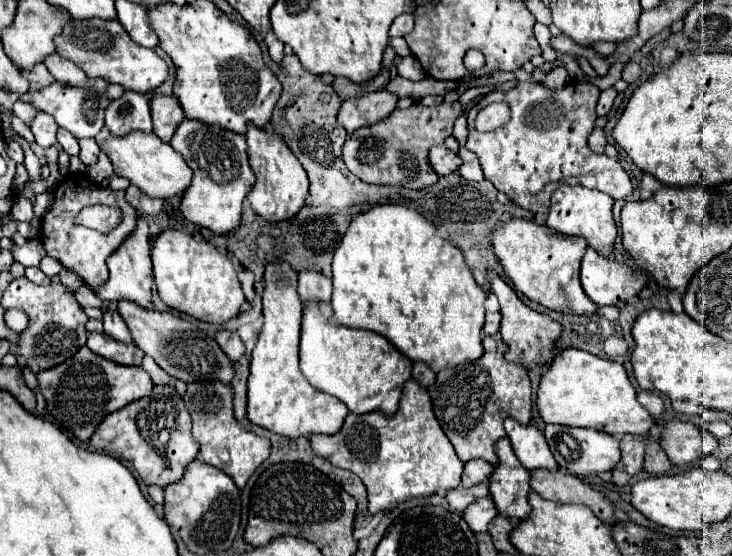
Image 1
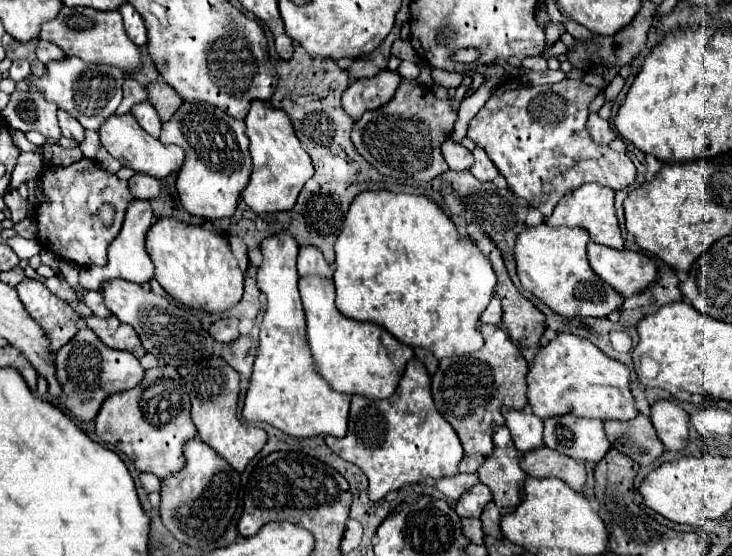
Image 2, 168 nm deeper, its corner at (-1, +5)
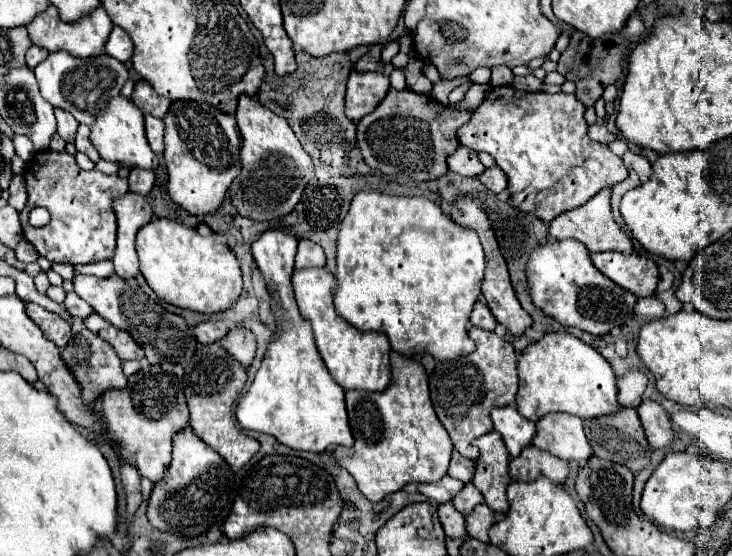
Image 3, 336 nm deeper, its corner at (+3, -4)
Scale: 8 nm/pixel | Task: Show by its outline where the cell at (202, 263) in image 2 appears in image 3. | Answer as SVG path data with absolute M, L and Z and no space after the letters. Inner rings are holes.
M155 216L137 232L137 254L141 274L151 290L173 306L215 314L231 308L241 294L239 262L217 236L201 236L195 228Z

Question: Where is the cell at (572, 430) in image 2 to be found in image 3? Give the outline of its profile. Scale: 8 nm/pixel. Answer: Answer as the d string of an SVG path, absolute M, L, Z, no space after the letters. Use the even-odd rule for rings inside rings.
M547 414L537 420L533 446L547 450L563 460L587 462L593 450L583 432L583 422L573 414Z

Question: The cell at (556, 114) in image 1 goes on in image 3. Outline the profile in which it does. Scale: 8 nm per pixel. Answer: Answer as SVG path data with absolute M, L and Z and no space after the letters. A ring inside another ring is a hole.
M513 86L491 88L473 118L459 128L461 146L489 152L509 180L511 204L523 212L537 214L551 222L561 212L569 212L589 202L603 188L611 188L627 178L623 160L605 144L591 140L583 118L585 106L575 94L519 92Z

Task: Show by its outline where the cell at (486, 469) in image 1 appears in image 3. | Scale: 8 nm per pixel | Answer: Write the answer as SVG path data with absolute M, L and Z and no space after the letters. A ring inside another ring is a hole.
M453 450L447 474L457 478L457 480L461 480L461 482L471 482L473 472L475 472L475 462L469 460L469 458L463 458L457 450Z

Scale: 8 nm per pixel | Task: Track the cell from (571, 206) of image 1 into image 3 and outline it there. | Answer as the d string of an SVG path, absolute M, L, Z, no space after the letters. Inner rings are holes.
M601 190L587 204L557 216L549 224L549 236L553 240L573 238L577 242L583 242L589 248L589 252L607 252L607 250L615 250L615 252L623 252L623 254L633 252L631 238L619 228L619 224L613 218L613 212L611 212L611 206L609 206L609 198L611 198L611 190Z

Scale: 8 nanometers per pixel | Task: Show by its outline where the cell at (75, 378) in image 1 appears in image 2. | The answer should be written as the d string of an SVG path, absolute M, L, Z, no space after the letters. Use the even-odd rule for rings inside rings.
M81 327L79 333L65 347L61 347L61 351L55 353L55 375L63 389L59 403L69 411L73 419L79 423L89 423L95 419L107 397L137 387L145 377L145 369L133 353L109 349L105 343L93 337L87 327Z

